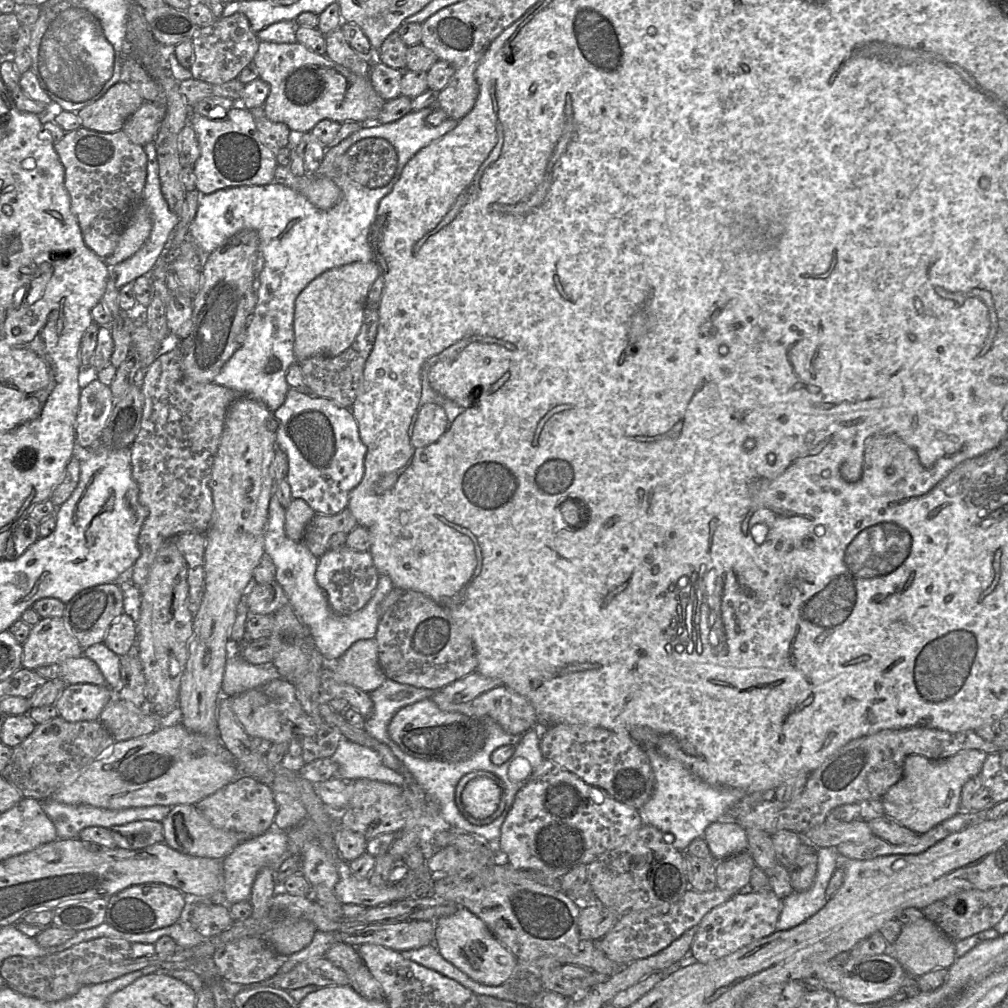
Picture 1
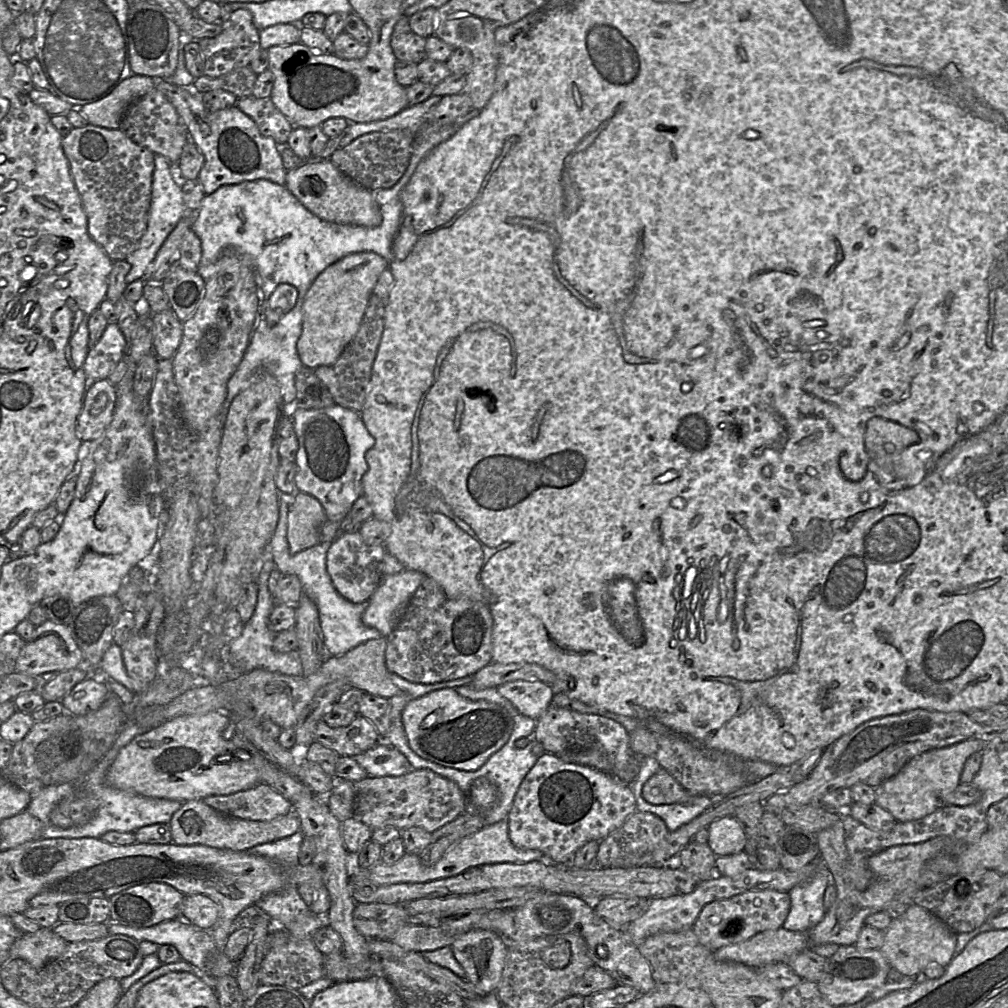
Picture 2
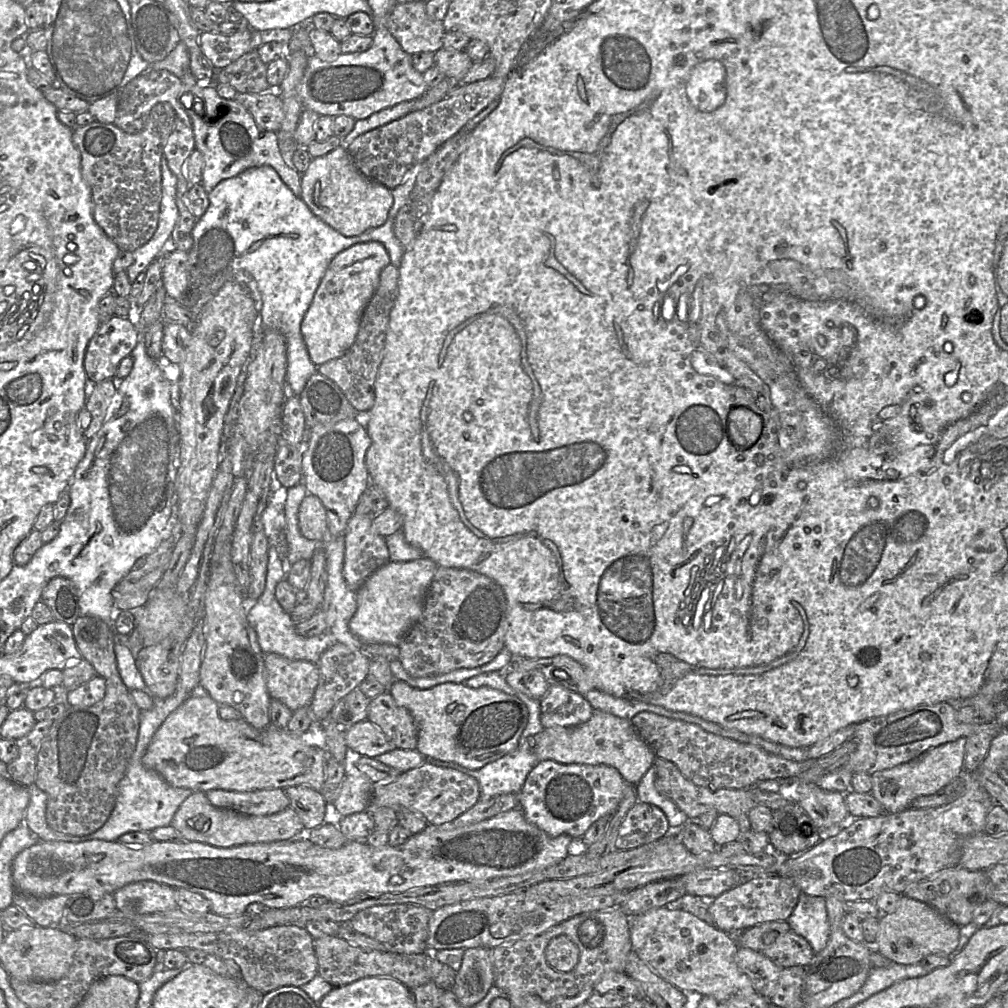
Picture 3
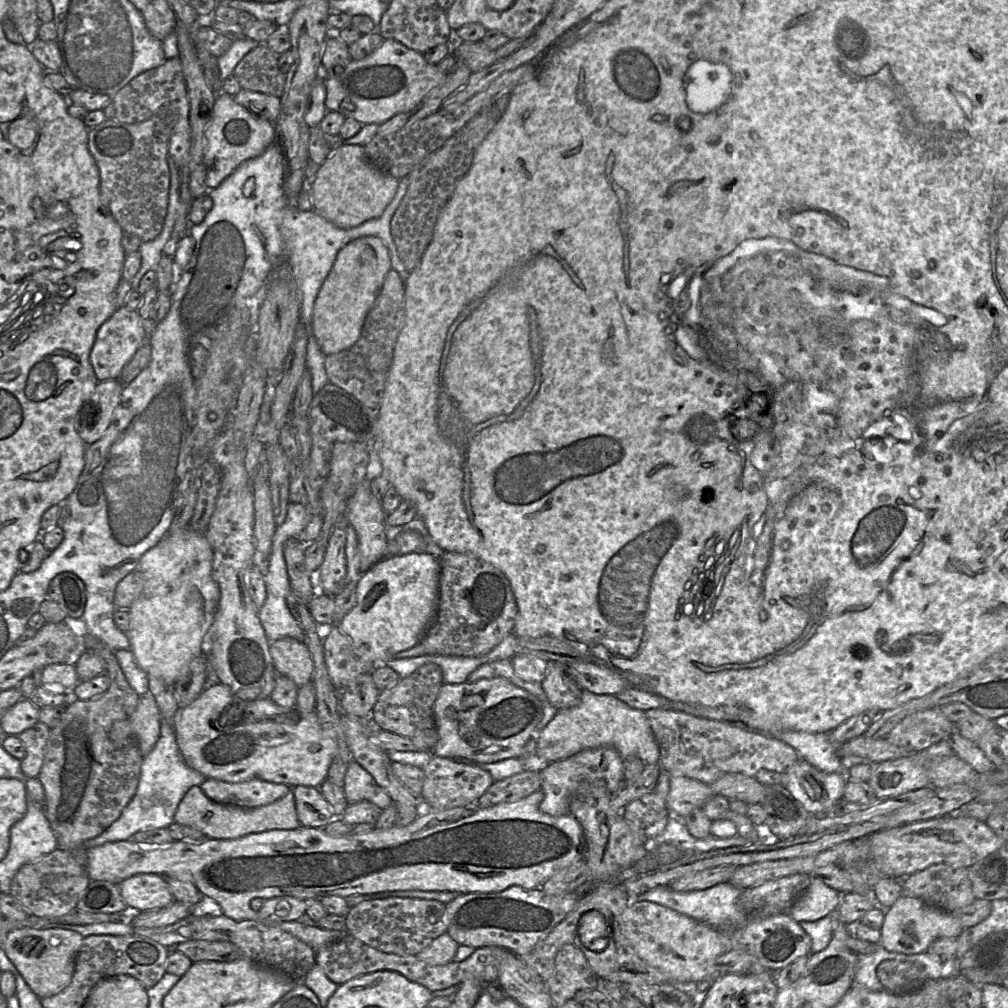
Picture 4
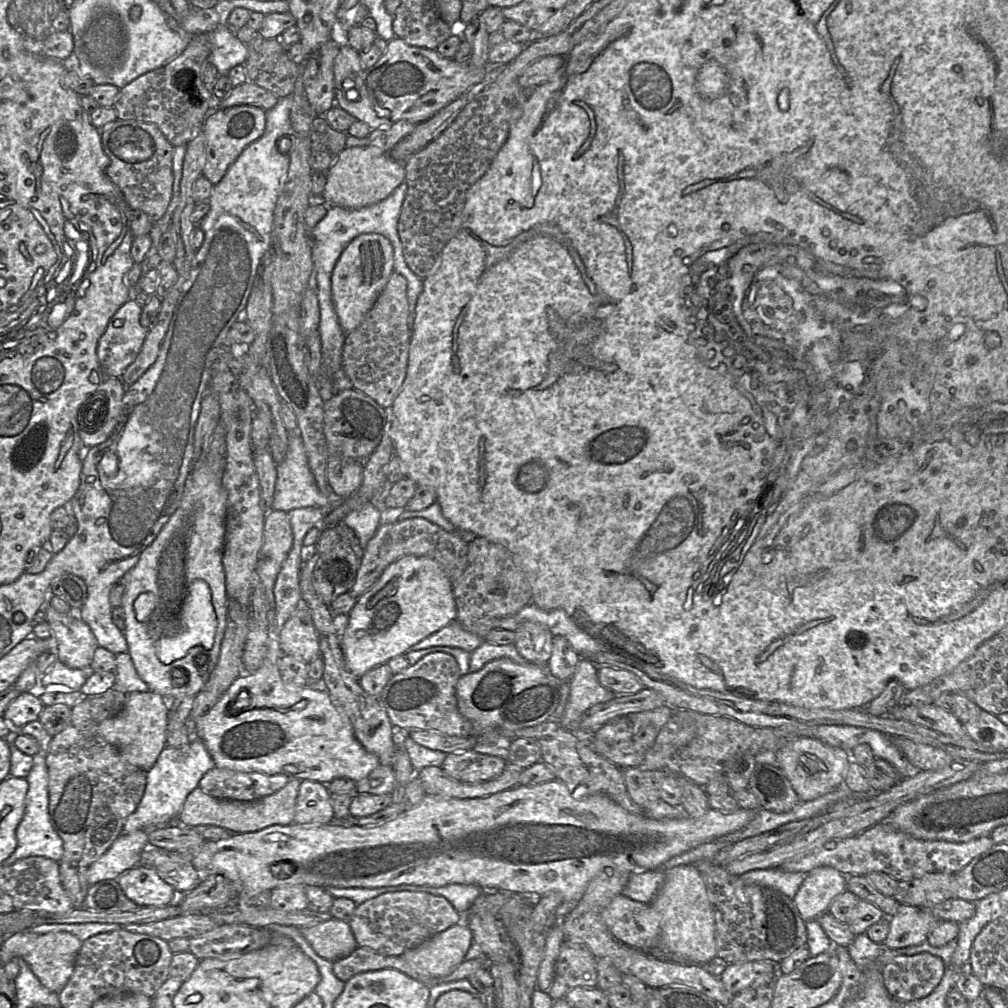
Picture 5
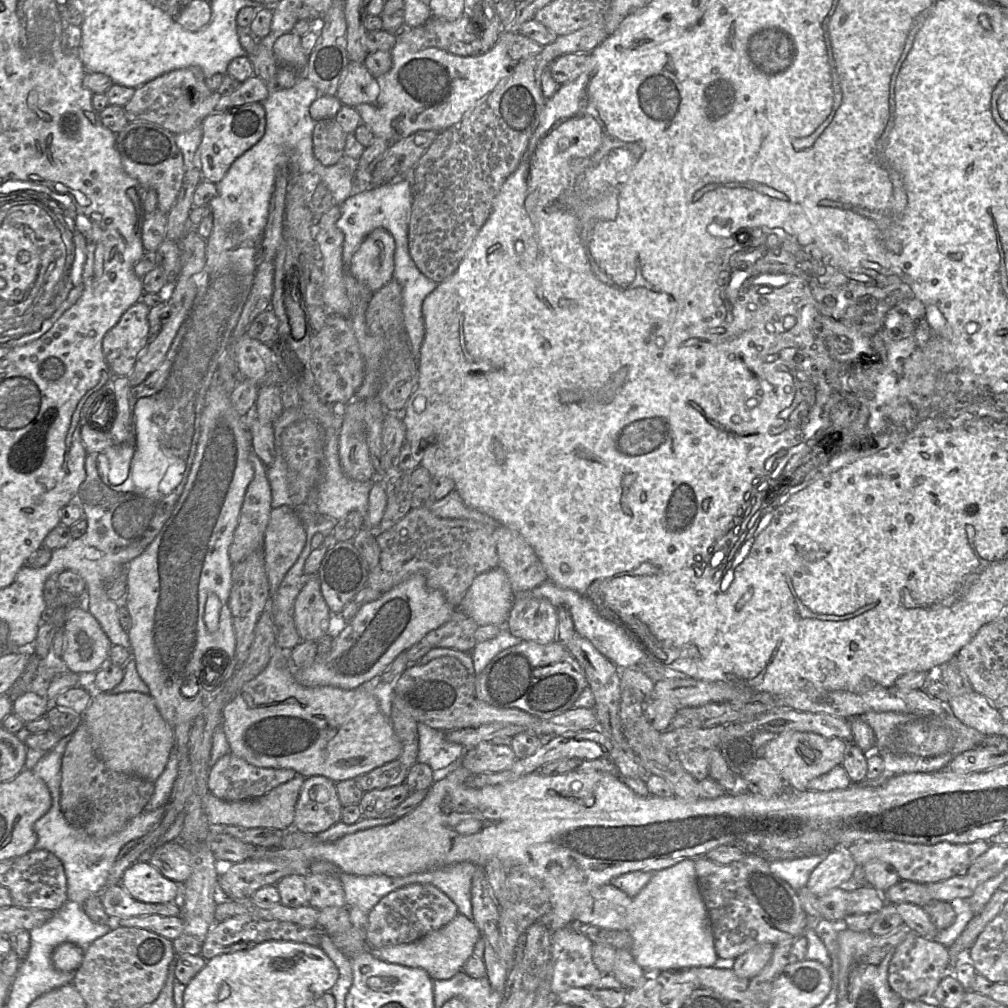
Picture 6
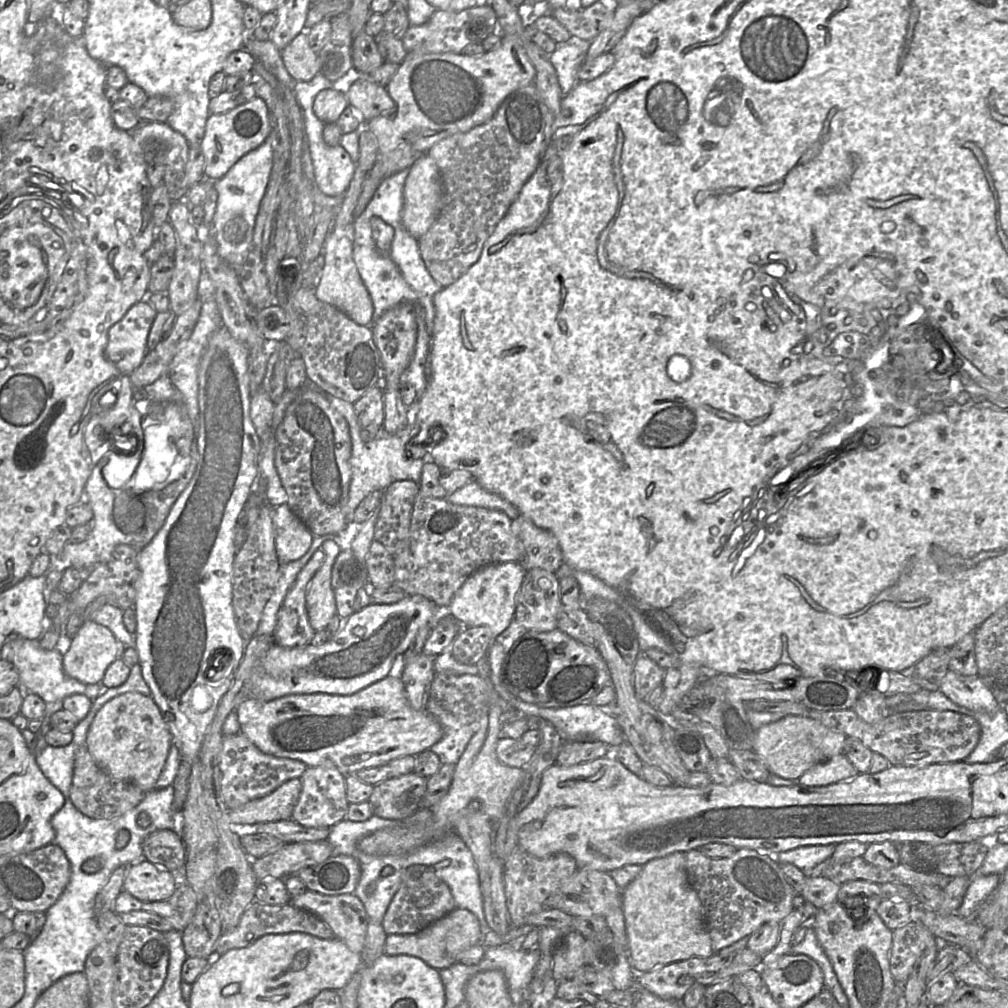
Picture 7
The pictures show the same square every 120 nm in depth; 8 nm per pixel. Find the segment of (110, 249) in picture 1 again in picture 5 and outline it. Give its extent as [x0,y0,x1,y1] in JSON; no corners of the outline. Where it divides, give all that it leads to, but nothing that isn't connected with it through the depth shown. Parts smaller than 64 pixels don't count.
[99,119,174,223]

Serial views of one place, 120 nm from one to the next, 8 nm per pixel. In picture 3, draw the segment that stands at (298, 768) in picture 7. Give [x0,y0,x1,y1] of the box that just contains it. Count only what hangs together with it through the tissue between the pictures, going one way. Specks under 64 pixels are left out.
[205,788,290,815]

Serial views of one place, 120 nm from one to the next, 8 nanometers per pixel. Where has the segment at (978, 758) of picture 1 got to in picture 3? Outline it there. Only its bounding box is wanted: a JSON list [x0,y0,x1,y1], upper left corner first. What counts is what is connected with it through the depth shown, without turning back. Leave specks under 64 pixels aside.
[872,737,967,813]

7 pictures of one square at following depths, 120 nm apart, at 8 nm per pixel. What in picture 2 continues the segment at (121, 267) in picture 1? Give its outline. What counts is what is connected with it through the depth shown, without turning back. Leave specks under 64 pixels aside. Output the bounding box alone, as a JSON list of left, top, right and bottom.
[125,154,187,284]

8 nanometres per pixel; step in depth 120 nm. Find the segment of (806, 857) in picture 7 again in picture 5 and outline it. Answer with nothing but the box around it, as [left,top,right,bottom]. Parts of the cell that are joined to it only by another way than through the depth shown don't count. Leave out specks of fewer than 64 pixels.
[740,868,805,899]

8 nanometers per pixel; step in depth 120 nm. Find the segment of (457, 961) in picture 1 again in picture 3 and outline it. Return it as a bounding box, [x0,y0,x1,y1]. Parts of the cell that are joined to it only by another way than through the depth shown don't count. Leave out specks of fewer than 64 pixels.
[451,948,494,1007]

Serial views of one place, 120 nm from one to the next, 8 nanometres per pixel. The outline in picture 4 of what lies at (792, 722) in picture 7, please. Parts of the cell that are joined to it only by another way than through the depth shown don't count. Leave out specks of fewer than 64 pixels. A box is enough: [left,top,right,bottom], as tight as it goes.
[784,757,847,815]

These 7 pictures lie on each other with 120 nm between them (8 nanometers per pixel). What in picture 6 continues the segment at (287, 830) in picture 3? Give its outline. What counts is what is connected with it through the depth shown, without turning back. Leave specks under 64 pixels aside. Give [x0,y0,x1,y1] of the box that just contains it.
[202,775,304,829]

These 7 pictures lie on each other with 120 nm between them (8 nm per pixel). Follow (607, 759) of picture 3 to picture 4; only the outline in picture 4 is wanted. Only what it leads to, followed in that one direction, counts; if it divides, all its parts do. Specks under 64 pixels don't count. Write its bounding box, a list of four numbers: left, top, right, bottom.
[532,690,659,769]

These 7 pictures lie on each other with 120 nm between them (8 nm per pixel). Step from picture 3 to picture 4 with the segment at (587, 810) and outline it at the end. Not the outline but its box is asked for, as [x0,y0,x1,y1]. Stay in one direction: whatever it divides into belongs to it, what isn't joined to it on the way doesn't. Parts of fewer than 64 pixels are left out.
[540,746,625,816]

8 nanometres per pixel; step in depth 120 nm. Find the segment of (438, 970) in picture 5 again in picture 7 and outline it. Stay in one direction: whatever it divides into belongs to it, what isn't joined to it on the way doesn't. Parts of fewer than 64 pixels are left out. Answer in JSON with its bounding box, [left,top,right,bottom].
[385,908,482,970]

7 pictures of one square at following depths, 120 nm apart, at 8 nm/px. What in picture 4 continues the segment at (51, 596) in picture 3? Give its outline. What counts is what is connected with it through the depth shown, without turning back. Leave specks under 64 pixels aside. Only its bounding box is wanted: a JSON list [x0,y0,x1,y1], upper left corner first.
[46,572,86,620]

